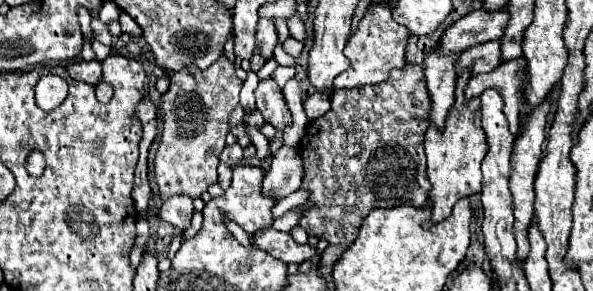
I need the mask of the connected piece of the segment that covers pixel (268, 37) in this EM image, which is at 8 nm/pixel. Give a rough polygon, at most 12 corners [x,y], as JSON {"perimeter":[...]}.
{"perimeter":[[260,19],[256,46],[263,58],[273,56],[278,33],[272,19]]}

